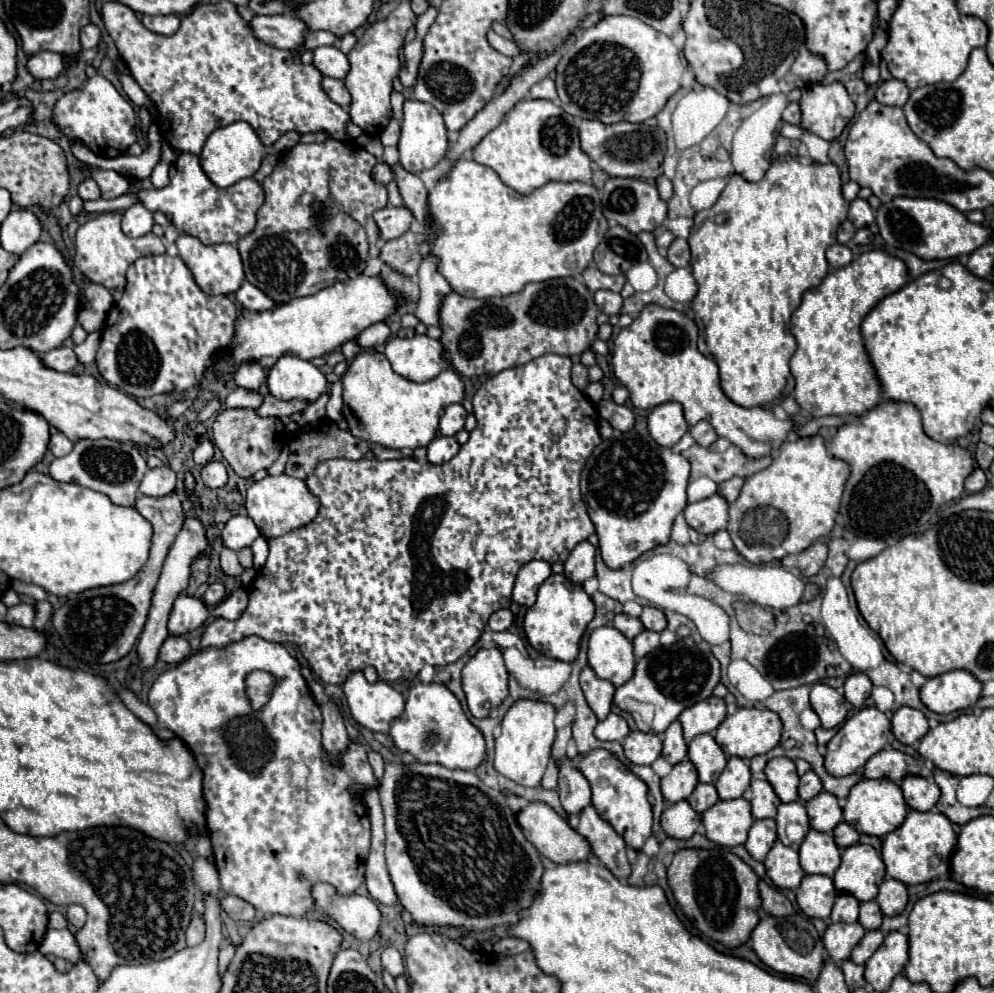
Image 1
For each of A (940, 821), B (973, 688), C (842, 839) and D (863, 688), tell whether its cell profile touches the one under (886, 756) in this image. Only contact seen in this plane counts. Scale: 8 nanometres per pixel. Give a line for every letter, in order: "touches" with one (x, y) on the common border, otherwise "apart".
A: apart
B: apart
C: apart
D: apart

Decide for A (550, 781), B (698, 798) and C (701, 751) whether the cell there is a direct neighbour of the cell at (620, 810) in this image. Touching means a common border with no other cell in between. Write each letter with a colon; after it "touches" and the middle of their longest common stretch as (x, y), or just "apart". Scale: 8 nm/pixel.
A: apart
B: apart
C: apart

